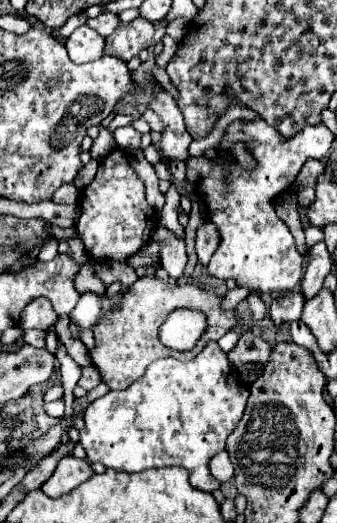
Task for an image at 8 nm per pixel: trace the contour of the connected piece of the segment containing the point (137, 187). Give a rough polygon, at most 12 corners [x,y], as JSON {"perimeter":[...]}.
{"perimeter":[[119,148],[83,192],[75,228],[95,260],[127,260],[157,212]]}

